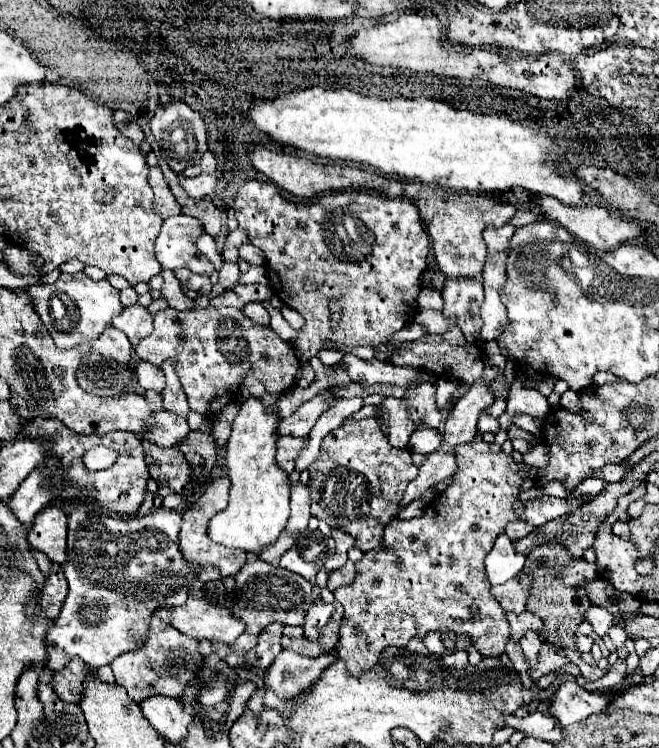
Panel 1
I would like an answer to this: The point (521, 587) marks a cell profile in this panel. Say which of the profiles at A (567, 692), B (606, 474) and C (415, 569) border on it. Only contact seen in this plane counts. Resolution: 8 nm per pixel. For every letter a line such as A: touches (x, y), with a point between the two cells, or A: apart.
A: apart
B: apart
C: touches (496, 600)

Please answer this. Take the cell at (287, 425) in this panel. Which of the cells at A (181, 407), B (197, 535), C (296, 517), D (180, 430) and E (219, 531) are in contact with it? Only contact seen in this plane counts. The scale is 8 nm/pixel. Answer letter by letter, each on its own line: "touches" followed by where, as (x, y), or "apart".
A: apart
B: apart
C: apart
D: apart
E: touches (277, 427)

